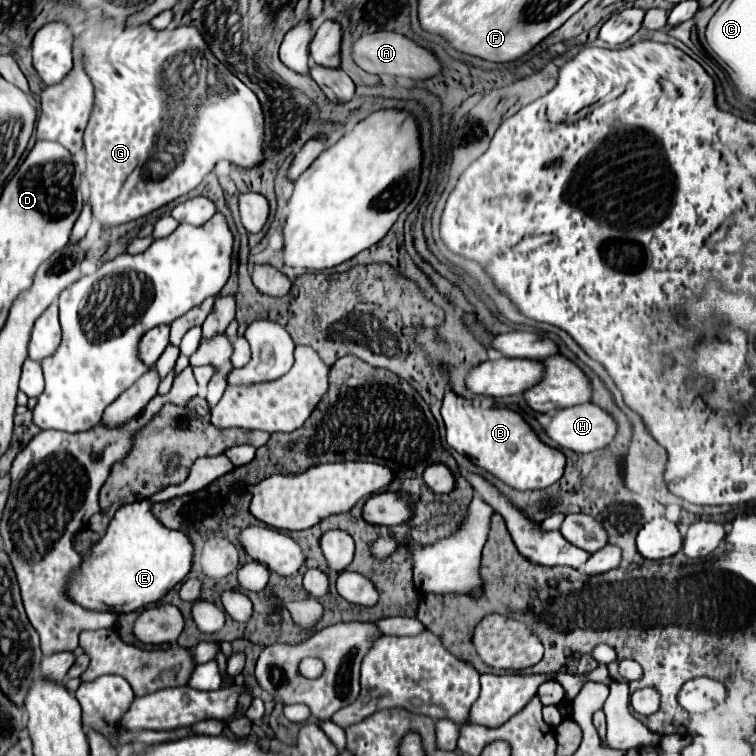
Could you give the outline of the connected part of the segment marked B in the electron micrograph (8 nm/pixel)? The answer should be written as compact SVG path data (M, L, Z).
M447 390L441 406L441 416L447 426L447 442L451 448L455 448L459 454L469 456L477 466L489 470L499 480L517 490L547 488L563 476L563 452L543 444L533 432L533 428L523 420L523 416L513 410L481 410L473 406L473 400L463 398L453 390Z

